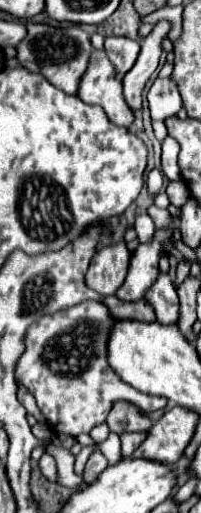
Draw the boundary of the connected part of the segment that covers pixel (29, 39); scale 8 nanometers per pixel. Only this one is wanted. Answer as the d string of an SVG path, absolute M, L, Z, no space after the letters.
M26 24L28 34L22 40L22 46L18 46L18 60L20 64L36 74L42 74L46 80L50 80L56 88L60 88L66 94L76 94L78 84L82 80L82 74L88 68L90 54L92 54L92 44L90 36L80 30L78 26L68 26L68 28L54 28L48 24Z

